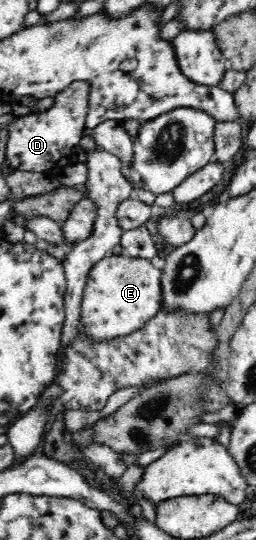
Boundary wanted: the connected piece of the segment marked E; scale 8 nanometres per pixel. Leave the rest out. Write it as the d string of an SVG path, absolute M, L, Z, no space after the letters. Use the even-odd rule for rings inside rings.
M122 253L101 258L90 269L81 300L80 321L86 333L94 339L115 339L137 332L164 307L161 289L162 269L153 266L150 259L126 256Z

